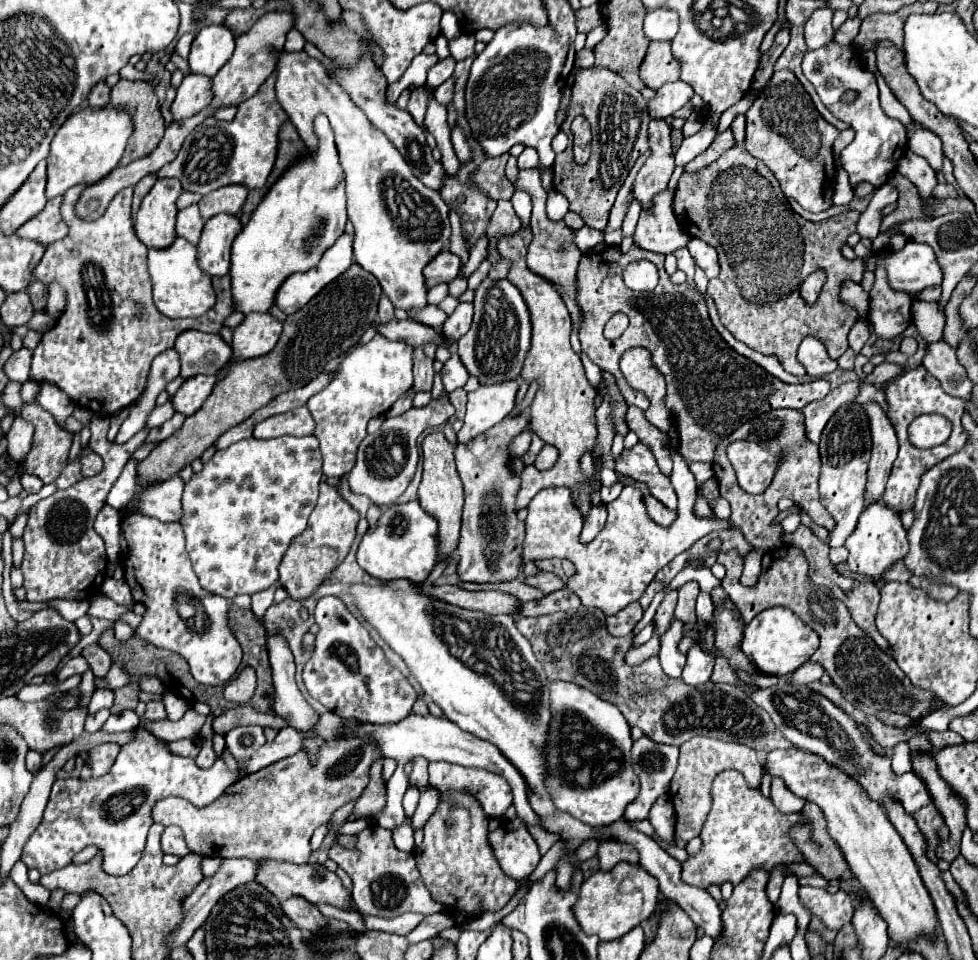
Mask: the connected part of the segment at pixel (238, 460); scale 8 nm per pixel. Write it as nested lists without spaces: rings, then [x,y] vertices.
[[[256,437],[242,439],[214,453],[200,473],[194,473],[184,487],[182,497],[182,529],[186,535],[186,551],[200,579],[200,585],[214,595],[234,599],[238,595],[254,595],[278,581],[280,561],[290,541],[306,529],[306,521],[318,499],[322,479],[320,441],[316,437],[276,437],[260,441]]]

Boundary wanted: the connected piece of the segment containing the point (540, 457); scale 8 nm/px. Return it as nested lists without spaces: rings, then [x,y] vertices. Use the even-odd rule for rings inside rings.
[[[549,444],[541,449],[534,462],[535,467],[540,471],[551,469],[559,456],[558,450]]]

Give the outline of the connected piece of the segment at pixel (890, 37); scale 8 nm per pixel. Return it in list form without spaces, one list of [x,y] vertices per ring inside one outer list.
[[[912,3],[896,13],[876,13],[864,17],[860,25],[860,33],[856,37],[856,49],[868,51],[874,49],[882,41],[892,41],[898,49],[904,47],[904,21],[908,19],[908,13],[934,13],[938,9],[938,3]]]

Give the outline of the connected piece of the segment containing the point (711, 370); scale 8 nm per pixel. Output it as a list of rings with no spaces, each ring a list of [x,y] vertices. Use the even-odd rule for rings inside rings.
[[[612,245],[602,253],[584,253],[578,265],[578,301],[584,311],[584,323],[580,329],[582,351],[600,369],[610,371],[616,377],[616,385],[626,403],[636,405],[642,411],[650,407],[650,401],[644,393],[628,387],[618,369],[618,361],[628,347],[646,347],[652,353],[654,365],[666,377],[668,391],[664,403],[678,431],[680,453],[686,461],[712,463],[716,445],[740,425],[776,407],[804,409],[808,403],[824,399],[830,391],[826,379],[814,379],[800,385],[782,383],[770,373],[764,373],[754,361],[748,361],[730,349],[710,321],[704,295],[694,285],[674,285],[664,269],[662,253],[648,253],[636,245],[628,251]],[[636,259],[650,259],[656,263],[660,283],[654,291],[636,293],[624,285],[622,269]],[[618,311],[630,317],[630,325],[620,339],[608,341],[602,331],[606,321]]]

